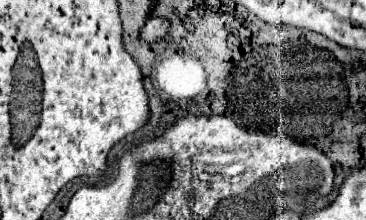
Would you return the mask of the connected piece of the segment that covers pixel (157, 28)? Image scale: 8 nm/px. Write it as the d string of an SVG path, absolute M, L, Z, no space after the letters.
M150 18L144 24L144 28L140 30L140 40L148 42L148 44L160 42L168 34L168 26L170 26L170 22L166 18Z

